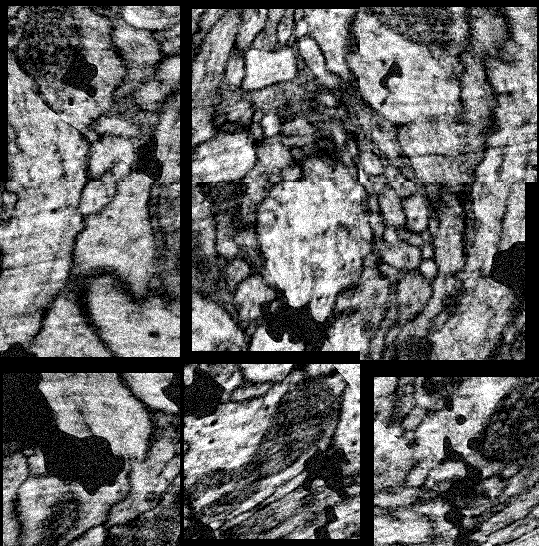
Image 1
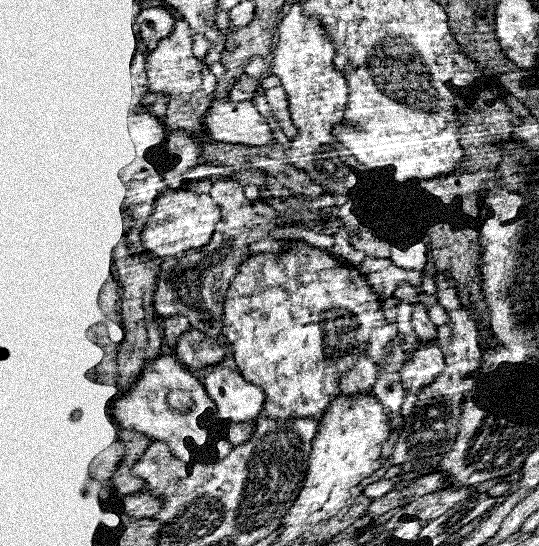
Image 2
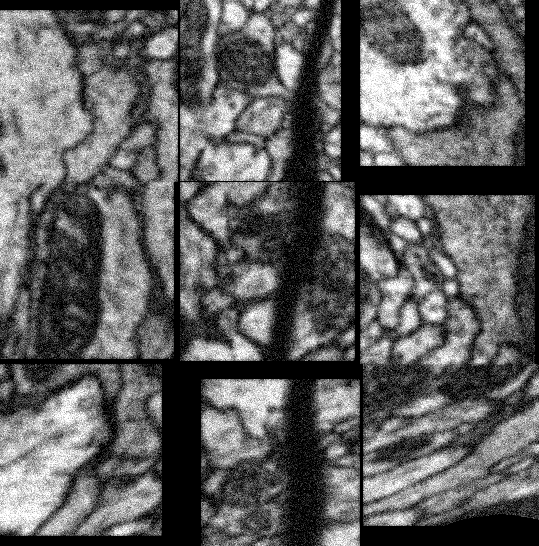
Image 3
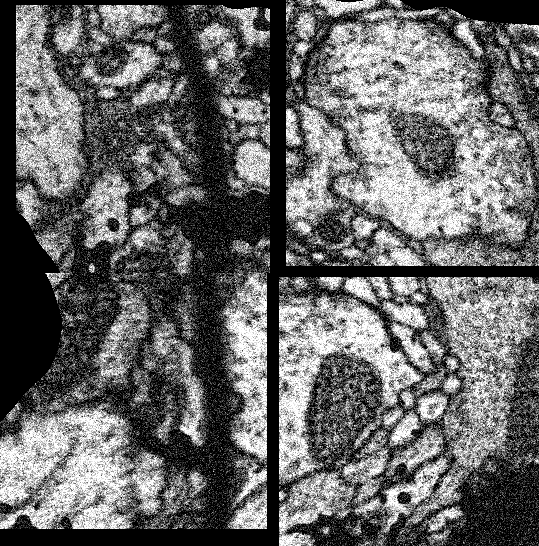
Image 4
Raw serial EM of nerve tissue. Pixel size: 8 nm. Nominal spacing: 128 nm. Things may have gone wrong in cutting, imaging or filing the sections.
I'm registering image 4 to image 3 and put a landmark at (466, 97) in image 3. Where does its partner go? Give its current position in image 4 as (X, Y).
(502, 188)

